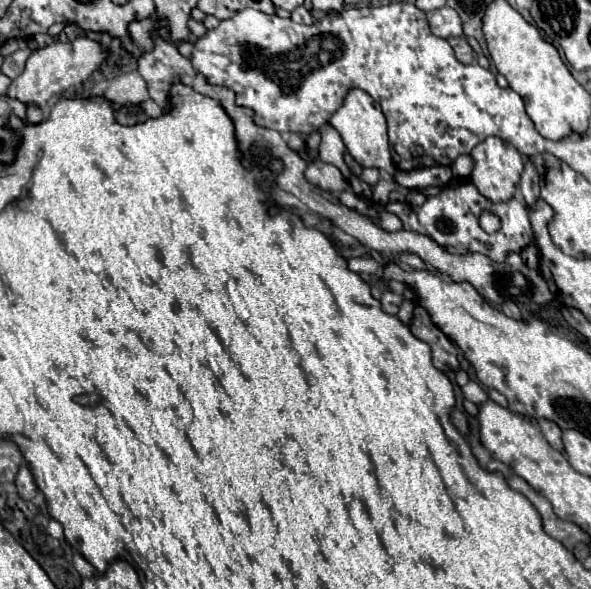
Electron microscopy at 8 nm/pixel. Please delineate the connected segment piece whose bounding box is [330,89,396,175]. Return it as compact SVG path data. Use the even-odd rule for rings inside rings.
M350 89L344 97L342 107L330 117L330 125L340 133L346 149L362 167L378 167L394 175L396 167L390 155L390 145L388 145L388 135L386 135L386 117L380 105L372 101L372 97L366 91Z

